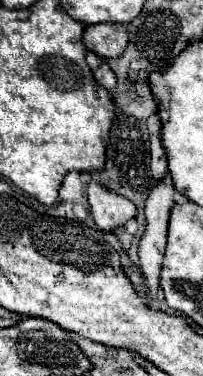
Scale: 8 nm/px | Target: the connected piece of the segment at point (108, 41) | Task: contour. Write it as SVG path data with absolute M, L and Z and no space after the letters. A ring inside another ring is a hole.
M116 22L94 24L84 28L82 42L88 52L94 52L100 58L116 58L124 52L128 44L128 34L126 28Z

